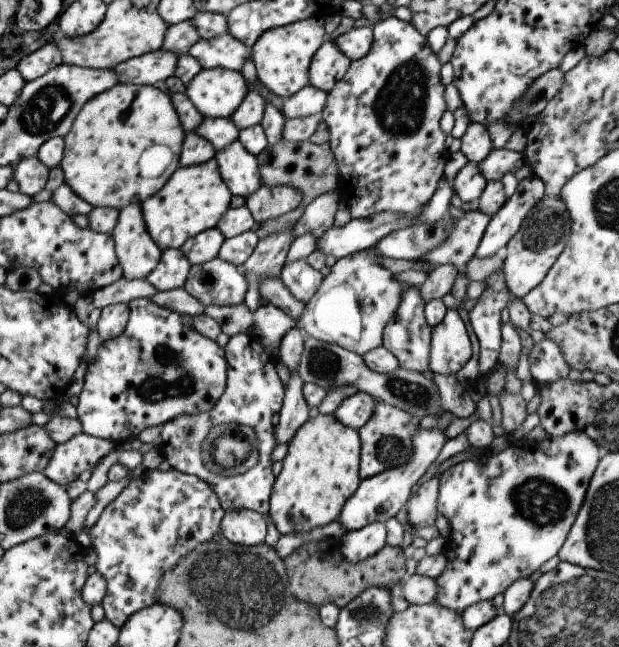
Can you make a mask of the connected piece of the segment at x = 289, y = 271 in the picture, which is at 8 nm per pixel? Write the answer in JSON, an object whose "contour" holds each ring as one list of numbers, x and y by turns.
{"contour":[[305,259,284,264,280,272,280,281,285,288,304,304,315,294,322,277,320,271,307,265]]}

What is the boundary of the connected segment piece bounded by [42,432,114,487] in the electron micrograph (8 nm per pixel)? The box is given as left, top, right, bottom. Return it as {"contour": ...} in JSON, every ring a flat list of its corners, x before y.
{"contour":[[83,432,67,442,56,444,51,458,42,473,53,482,65,487,83,470,90,468,114,449,109,439,94,437]]}

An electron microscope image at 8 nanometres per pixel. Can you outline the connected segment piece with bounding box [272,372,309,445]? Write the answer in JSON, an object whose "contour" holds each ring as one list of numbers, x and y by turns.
{"contour":[[289,373,289,381,284,387,282,405,277,413,272,437,277,444,287,444,294,432,309,418,308,406,302,397,302,380,295,373]]}

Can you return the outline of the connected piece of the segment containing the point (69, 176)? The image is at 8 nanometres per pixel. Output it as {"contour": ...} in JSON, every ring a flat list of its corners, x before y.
{"contour":[[117,82,117,84,112,86,109,90,93,96,93,98,90,98,83,104,81,110,79,110,77,116,74,118,71,128,62,139,64,140,64,151,59,167,61,167,61,170,63,171,64,184,78,197,81,197,81,200,84,200,92,207,109,207,120,211,128,204,143,202,148,196,155,194,155,192,169,180,170,174,175,172,175,169,178,167,178,158,182,140,184,139,184,130,179,122,175,109,173,108,169,94,161,86,134,85]]}

